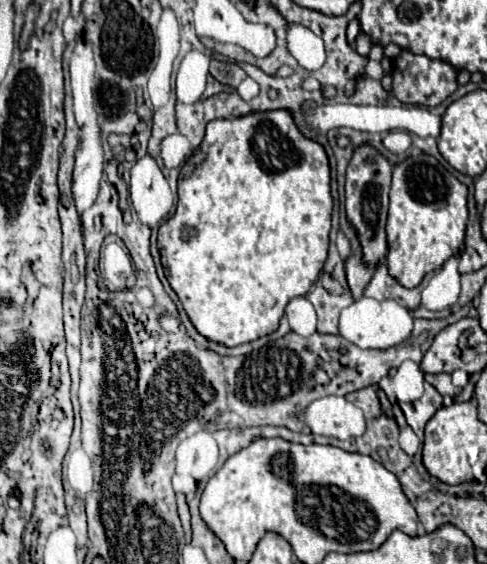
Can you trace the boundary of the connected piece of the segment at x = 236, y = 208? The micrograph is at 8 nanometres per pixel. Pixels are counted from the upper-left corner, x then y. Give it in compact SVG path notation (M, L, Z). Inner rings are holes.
M265 110L265 112L253 112L247 116L239 116L239 118L211 120L207 124L207 134L205 134L199 150L205 154L205 162L199 168L195 168L195 172L191 176L179 178L177 210L159 228L157 246L161 252L165 276L171 284L171 288L177 292L193 326L209 340L221 342L225 346L239 346L239 344L245 344L245 342L251 342L251 340L257 340L261 336L275 332L287 302L295 296L305 296L309 292L309 288L313 286L313 282L319 278L319 272L323 270L323 264L327 258L327 248L329 248L329 230L331 230L331 212L333 212L329 160L327 160L325 148L319 142L305 138L301 134L301 130L293 122L293 116L289 110Z

